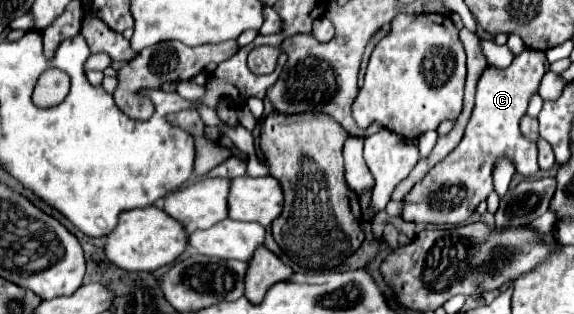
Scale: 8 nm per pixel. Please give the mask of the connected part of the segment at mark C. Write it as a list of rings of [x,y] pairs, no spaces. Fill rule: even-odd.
[[[523,50],[509,68],[497,70],[493,66],[485,68],[479,84],[477,84],[477,100],[471,114],[471,120],[465,128],[465,136],[459,142],[459,148],[455,148],[451,154],[445,156],[445,160],[437,162],[427,176],[417,182],[405,200],[405,212],[401,212],[401,218],[405,222],[415,224],[463,224],[477,204],[489,196],[493,190],[493,178],[491,178],[491,166],[495,158],[507,156],[515,162],[517,172],[523,176],[533,176],[537,166],[537,146],[527,140],[519,130],[519,120],[527,112],[529,98],[533,92],[537,92],[539,82],[545,74],[545,52],[535,50]]]

